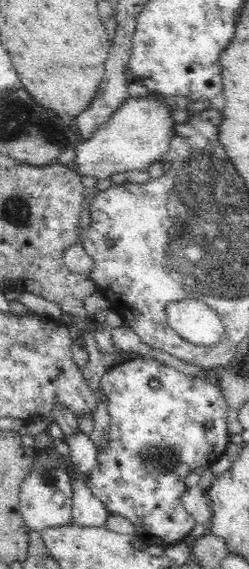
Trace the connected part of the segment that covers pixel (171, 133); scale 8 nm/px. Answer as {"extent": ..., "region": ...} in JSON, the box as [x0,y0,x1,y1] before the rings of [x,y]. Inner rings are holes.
{"extent":[74,94,176,179],"region":[[[152,94],[142,97],[128,97],[118,110],[110,117],[104,126],[88,140],[80,139],[75,151],[74,162],[78,169],[76,173],[82,177],[105,179],[112,173],[128,172],[128,170],[142,170],[160,162],[164,154],[170,151],[171,141],[175,136],[176,122],[172,119],[171,110],[162,97]]]}

